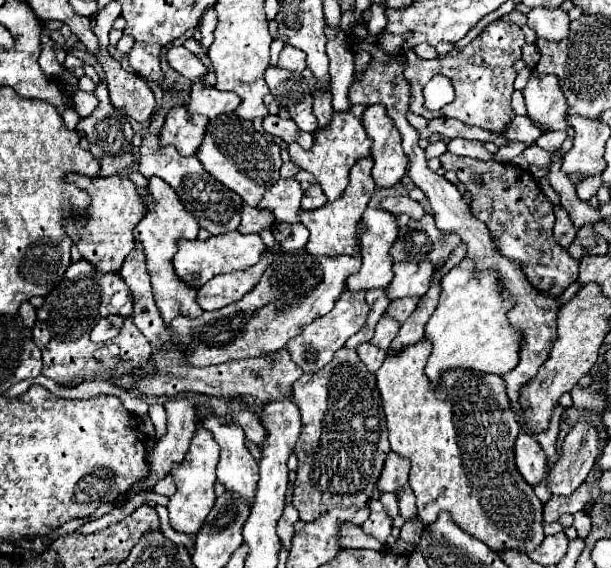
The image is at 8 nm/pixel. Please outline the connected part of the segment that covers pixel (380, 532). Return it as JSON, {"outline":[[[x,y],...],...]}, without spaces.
{"outline":[[[371,499],[367,507],[369,507],[369,519],[361,525],[361,529],[385,545],[391,535],[391,519],[387,517],[381,501]]]}

